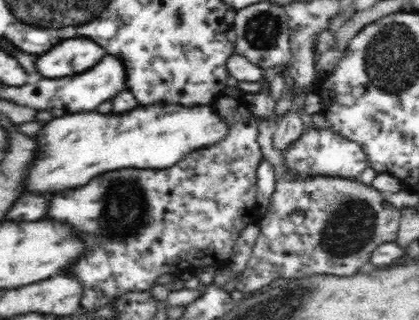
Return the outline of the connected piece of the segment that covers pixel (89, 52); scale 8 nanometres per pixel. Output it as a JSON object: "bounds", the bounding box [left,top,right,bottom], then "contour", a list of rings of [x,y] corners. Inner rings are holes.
{"bounds":[33,38,105,79],"contour":[[[69,38],[61,40],[41,54],[35,53],[33,68],[43,79],[61,79],[91,70],[105,56],[105,50],[94,40]]]}

